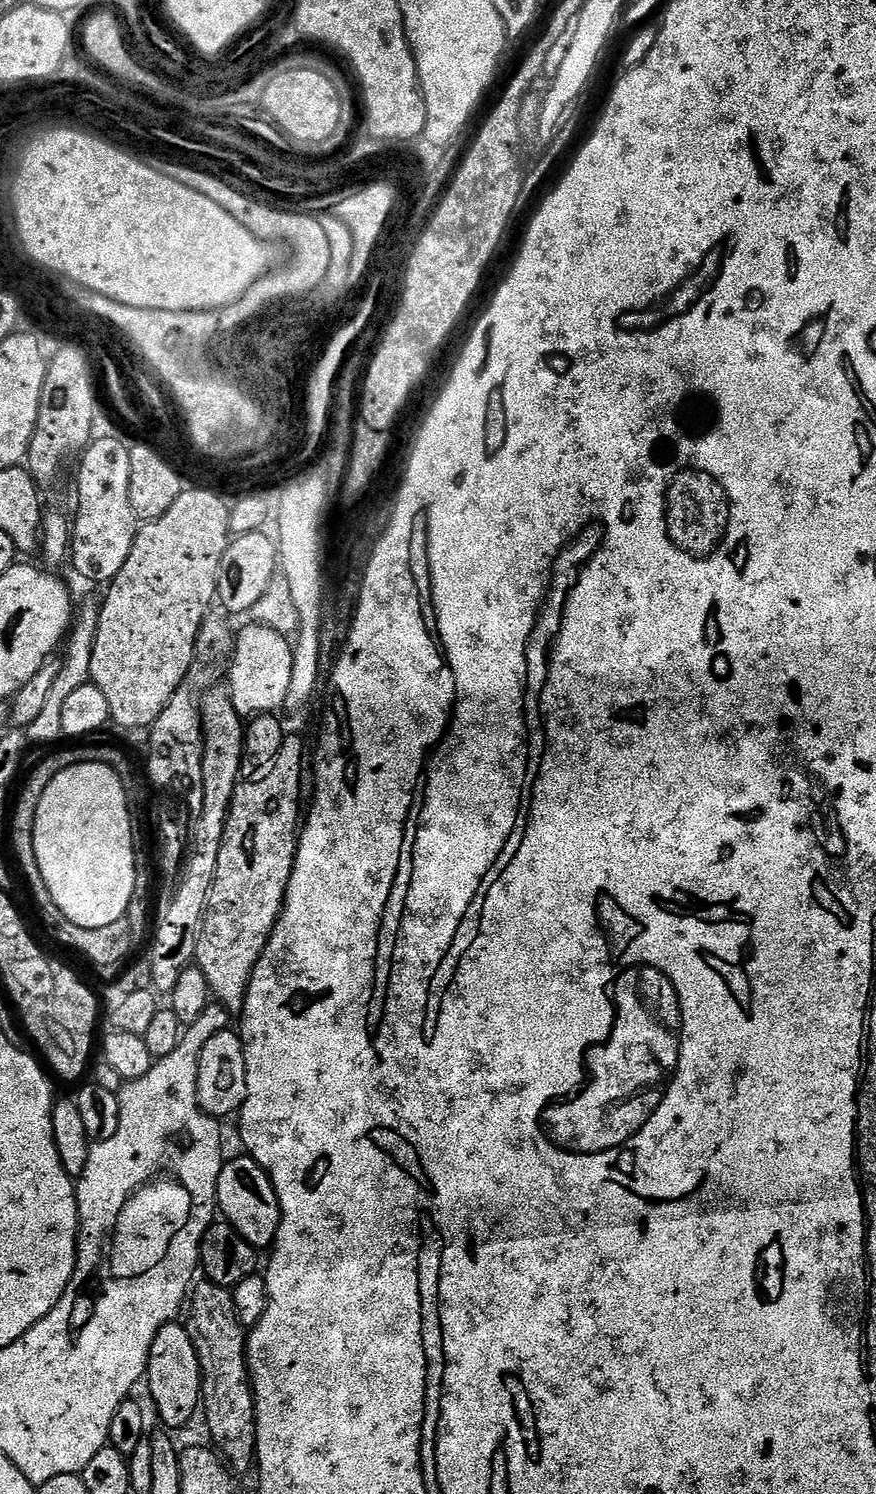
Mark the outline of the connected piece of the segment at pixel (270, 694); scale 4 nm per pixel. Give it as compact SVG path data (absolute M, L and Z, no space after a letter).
M245 624L245 628L241 632L239 629L234 636L226 691L241 718L279 713L279 708L283 709L288 703L290 677L294 674L293 641L278 630L270 630L270 626Z

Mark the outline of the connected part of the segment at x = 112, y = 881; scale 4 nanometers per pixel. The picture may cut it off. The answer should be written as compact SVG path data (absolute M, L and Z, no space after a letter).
M75 764L62 770L38 802L34 854L50 898L74 926L98 930L118 922L136 885L135 842L121 774L108 764Z

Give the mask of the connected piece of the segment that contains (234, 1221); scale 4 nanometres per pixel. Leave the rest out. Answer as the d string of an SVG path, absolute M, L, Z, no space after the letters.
M239 1154L227 1161L220 1171L216 1187L216 1206L219 1215L234 1229L250 1247L257 1250L271 1249L276 1242L280 1225L280 1203L270 1178L254 1162L251 1156Z

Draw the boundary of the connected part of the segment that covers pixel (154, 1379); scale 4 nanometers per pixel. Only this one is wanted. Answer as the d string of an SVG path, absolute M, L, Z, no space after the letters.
M178 1322L167 1324L155 1336L148 1360L147 1384L165 1429L174 1431L182 1428L195 1412L197 1415L202 1402L203 1380L200 1359L185 1325Z

